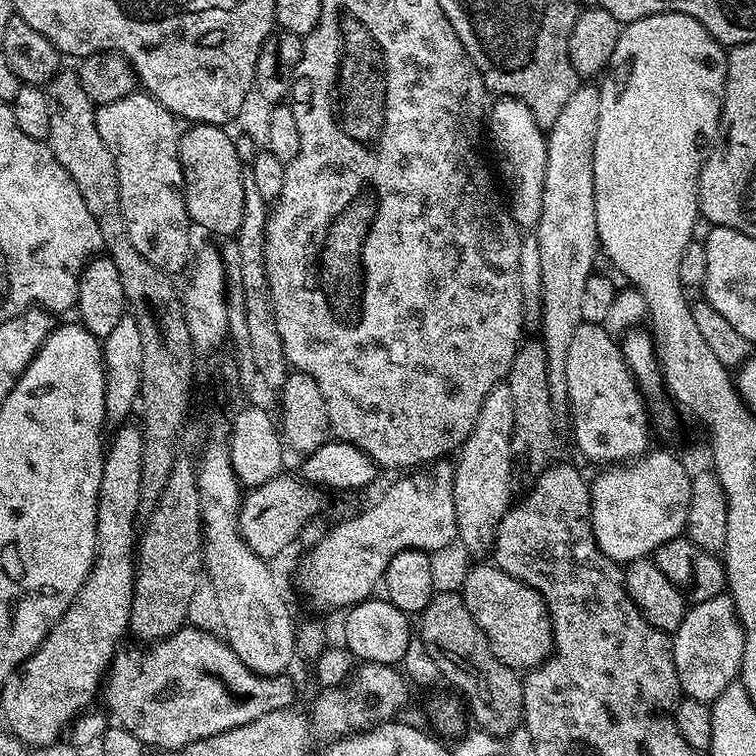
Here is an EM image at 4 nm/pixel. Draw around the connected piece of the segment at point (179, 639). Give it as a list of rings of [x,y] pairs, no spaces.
[[[183,626],[164,640],[149,643],[143,652],[140,648],[124,648],[112,657],[107,677],[102,685],[102,700],[108,703],[112,716],[119,727],[130,730],[140,743],[152,748],[165,748],[172,754],[190,746],[190,742],[246,726],[254,718],[262,718],[274,710],[291,708],[297,702],[296,688],[291,675],[259,676],[228,644],[227,640],[200,628]]]

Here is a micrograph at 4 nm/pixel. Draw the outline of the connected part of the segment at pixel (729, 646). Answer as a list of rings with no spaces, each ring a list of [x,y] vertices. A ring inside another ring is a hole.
[[[727,594],[715,596],[706,598],[706,602],[692,604],[682,618],[678,630],[671,633],[670,639],[674,666],[678,670],[680,691],[687,699],[711,702],[718,698],[718,694],[722,694],[722,690],[726,690],[726,686],[730,686],[737,679],[744,649],[744,627],[740,624],[731,596]]]

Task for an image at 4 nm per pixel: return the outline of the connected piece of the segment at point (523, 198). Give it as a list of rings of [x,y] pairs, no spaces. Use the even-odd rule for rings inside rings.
[[[500,98],[491,105],[490,108],[490,136],[492,132],[492,148],[496,151],[496,160],[500,163],[500,172],[504,175],[504,180],[508,183],[508,192],[512,195],[510,199],[510,211],[516,223],[521,229],[535,229],[538,218],[542,214],[542,186],[546,178],[546,146],[548,145],[545,133],[540,127],[540,123],[534,118],[523,100],[511,98]]]

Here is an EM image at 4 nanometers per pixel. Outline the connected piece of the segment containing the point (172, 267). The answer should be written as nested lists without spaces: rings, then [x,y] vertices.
[[[137,90],[126,98],[118,98],[118,102],[99,105],[96,109],[96,125],[118,170],[122,218],[126,218],[130,242],[134,242],[138,254],[142,254],[146,262],[154,262],[158,270],[169,274],[177,274],[183,268],[185,271],[193,251],[193,229],[190,227],[184,197],[180,165],[182,128],[177,117],[153,96]]]

